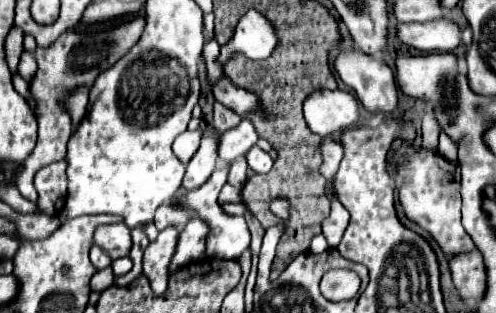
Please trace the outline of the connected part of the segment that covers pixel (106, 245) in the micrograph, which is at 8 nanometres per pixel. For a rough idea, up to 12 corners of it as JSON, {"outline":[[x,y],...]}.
{"outline":[[123,222],[99,226],[95,244],[113,260],[131,250],[129,228]]}

